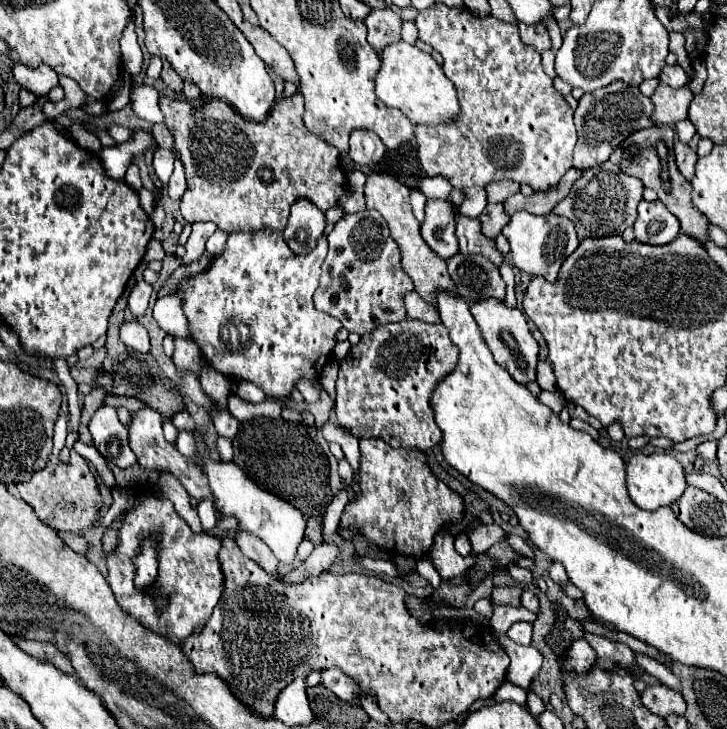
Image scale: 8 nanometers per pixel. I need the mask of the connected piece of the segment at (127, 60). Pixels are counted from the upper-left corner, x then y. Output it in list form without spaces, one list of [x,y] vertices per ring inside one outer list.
[[[134,15],[130,17],[124,33],[122,33],[122,39],[120,39],[120,49],[122,49],[122,61],[124,61],[124,69],[130,77],[134,77],[138,71],[140,71],[140,65],[142,65],[142,51],[138,47],[138,41],[136,41],[136,31],[134,31]]]

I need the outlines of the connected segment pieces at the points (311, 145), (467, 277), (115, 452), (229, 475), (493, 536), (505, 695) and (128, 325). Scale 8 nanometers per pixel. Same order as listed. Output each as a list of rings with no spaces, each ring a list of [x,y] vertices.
[[[294,93],[274,103],[264,121],[250,121],[220,99],[200,109],[182,99],[162,97],[160,109],[174,135],[176,149],[186,169],[188,189],[180,199],[186,221],[212,221],[224,233],[232,231],[282,231],[296,199],[310,199],[320,211],[336,207],[348,191],[340,167],[340,153],[304,127],[304,97]]]
[[[456,253],[452,259],[446,259],[446,265],[456,293],[462,299],[470,303],[478,303],[490,297],[500,301],[504,299],[504,279],[486,257]]]
[[[100,407],[88,425],[90,435],[92,435],[94,445],[100,451],[100,455],[106,457],[108,461],[112,461],[114,465],[118,465],[120,469],[126,469],[136,463],[136,457],[128,445],[126,427],[129,422],[130,413],[127,409],[118,408],[118,415],[116,415],[116,411],[112,407]]]
[[[178,431],[178,437],[174,441],[174,447],[190,459],[190,463],[198,465],[202,475],[208,479],[208,487],[214,497],[214,509],[220,517],[236,517],[238,527],[246,533],[256,535],[262,539],[270,551],[278,557],[280,563],[292,563],[296,559],[296,549],[300,541],[304,539],[304,529],[306,529],[306,519],[304,515],[292,507],[288,501],[260,489],[246,473],[234,463],[234,461],[216,461],[208,453],[206,437],[200,431]]]
[[[478,525],[472,533],[470,533],[470,541],[472,541],[472,549],[474,553],[482,553],[482,551],[488,551],[494,543],[500,543],[500,541],[506,541],[508,535],[504,533],[502,527],[498,525]]]
[[[504,681],[504,683],[498,687],[494,699],[496,699],[498,703],[500,703],[500,701],[516,701],[516,703],[524,705],[524,703],[526,703],[526,689],[518,687],[518,685],[512,685],[510,681]]]
[[[124,321],[120,325],[120,339],[126,347],[141,353],[150,351],[150,336],[146,327],[138,321]]]

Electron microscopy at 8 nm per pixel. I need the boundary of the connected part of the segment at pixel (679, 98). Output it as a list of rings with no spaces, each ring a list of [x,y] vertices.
[[[660,83],[652,95],[652,101],[656,105],[654,121],[660,125],[674,125],[680,119],[686,119],[692,99],[694,99],[694,93],[688,85],[680,89],[672,89]]]

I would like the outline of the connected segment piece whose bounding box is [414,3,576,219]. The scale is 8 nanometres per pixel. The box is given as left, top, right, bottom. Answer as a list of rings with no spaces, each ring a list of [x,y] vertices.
[[[434,3],[428,11],[416,17],[418,39],[432,45],[444,57],[444,73],[456,85],[458,101],[462,107],[456,123],[440,127],[416,127],[418,159],[426,175],[444,175],[456,189],[466,191],[466,199],[458,213],[470,219],[482,215],[486,205],[484,185],[490,181],[512,179],[528,183],[534,191],[546,191],[558,185],[562,175],[572,167],[572,149],[576,145],[576,129],[572,123],[572,109],[564,97],[554,91],[552,79],[540,65],[540,53],[520,41],[518,29],[496,17],[478,19],[468,9],[450,9],[444,3]]]

